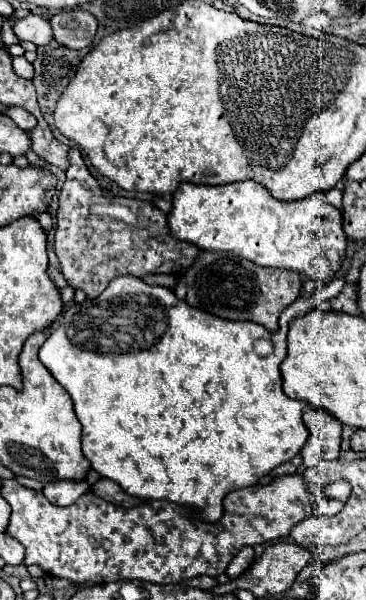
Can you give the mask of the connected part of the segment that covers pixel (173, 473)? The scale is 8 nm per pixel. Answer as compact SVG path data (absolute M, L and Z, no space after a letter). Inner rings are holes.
M116 277L104 289L104 293L100 297L86 299L84 303L72 305L70 309L66 309L62 313L62 317L58 319L58 323L54 325L54 329L50 331L44 345L40 347L38 355L40 355L40 361L44 363L44 367L70 393L70 397L74 401L74 411L78 415L78 421L82 423L82 451L84 451L84 457L90 461L94 471L98 471L102 477L108 477L108 479L116 481L132 497L146 499L146 501L152 501L152 499L172 501L180 507L186 507L192 513L192 517L196 517L198 521L216 523L216 521L220 521L220 515L224 511L222 501L228 493L256 485L262 477L270 475L274 467L292 461L300 453L300 449L304 447L304 443L310 435L304 421L302 421L302 411L304 411L306 403L298 401L298 399L288 399L288 395L284 395L278 365L286 357L287 333L290 321L315 309L320 302L320 296L321 301L336 297L345 284L345 278L335 277L309 298L298 298L282 312L279 318L278 331L270 333L268 329L264 329L262 325L258 325L254 321L228 321L228 319L220 319L216 315L208 315L200 309L194 309L194 307L186 305L184 301L176 299L174 293L166 287L146 285L138 277ZM256 339L270 339L274 343L274 353L268 355L268 357L258 357L254 353L254 341Z

